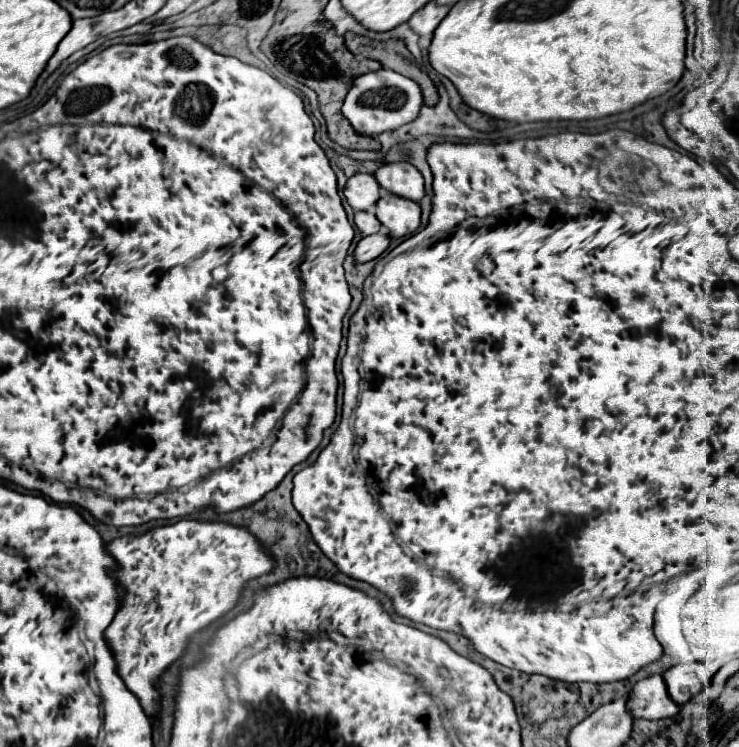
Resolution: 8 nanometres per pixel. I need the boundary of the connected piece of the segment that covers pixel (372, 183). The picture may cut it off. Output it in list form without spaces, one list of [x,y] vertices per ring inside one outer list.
[[[357,173],[347,181],[345,199],[355,211],[373,211],[375,203],[381,199],[381,187],[377,179],[367,173]]]

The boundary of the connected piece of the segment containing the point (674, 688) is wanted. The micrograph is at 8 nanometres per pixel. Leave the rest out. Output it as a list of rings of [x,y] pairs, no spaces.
[[[687,663],[687,665],[673,665],[663,673],[663,679],[667,683],[671,699],[677,705],[683,705],[709,685],[711,675],[703,663]]]

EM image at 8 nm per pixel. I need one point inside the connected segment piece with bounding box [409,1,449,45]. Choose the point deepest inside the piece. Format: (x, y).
(425, 22)

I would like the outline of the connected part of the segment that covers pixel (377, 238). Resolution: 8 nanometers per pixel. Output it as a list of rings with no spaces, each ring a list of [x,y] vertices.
[[[385,231],[363,237],[357,243],[355,251],[353,251],[353,259],[355,259],[355,263],[365,263],[365,261],[377,259],[389,245],[391,245],[391,239],[389,239],[389,235]]]

